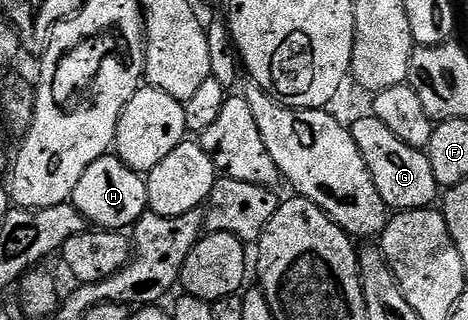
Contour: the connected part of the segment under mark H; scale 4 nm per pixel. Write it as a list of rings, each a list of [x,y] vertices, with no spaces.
[[[116,155],[99,157],[96,162],[78,179],[78,187],[74,187],[70,198],[84,216],[85,222],[92,221],[100,231],[131,230],[143,219],[148,208],[148,183],[141,174],[133,172]]]

